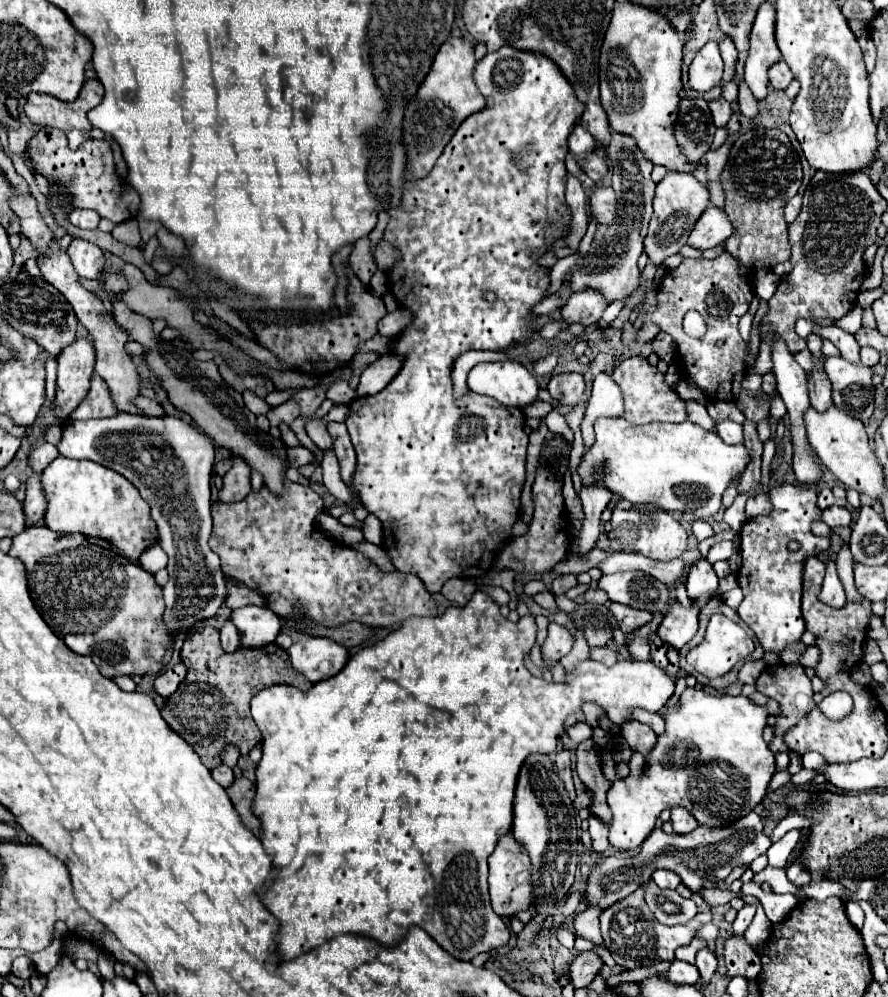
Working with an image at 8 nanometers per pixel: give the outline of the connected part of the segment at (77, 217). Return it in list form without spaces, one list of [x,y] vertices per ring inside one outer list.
[[[76,209],[70,215],[70,223],[74,223],[80,229],[96,229],[100,221],[100,215],[90,209]]]

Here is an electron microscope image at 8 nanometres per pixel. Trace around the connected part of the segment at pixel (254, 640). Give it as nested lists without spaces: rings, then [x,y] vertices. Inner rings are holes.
[[[246,605],[246,607],[234,609],[230,619],[238,627],[240,643],[244,647],[268,645],[276,639],[276,635],[282,629],[280,617],[274,611],[270,611],[268,607]]]

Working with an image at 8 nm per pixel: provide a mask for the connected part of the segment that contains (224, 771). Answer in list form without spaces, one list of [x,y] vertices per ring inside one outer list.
[[[228,765],[216,767],[216,771],[212,771],[212,777],[214,777],[214,781],[220,783],[224,789],[234,783],[234,773],[232,773],[232,769],[230,769]]]

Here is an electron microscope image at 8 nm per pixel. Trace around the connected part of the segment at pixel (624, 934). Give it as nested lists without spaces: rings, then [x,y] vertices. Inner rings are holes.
[[[642,889],[604,909],[600,915],[600,929],[606,949],[612,953],[614,961],[624,969],[644,967],[646,961],[672,961],[674,951],[678,947],[688,945],[694,937],[694,927],[664,927],[662,923],[658,923],[644,901]]]

